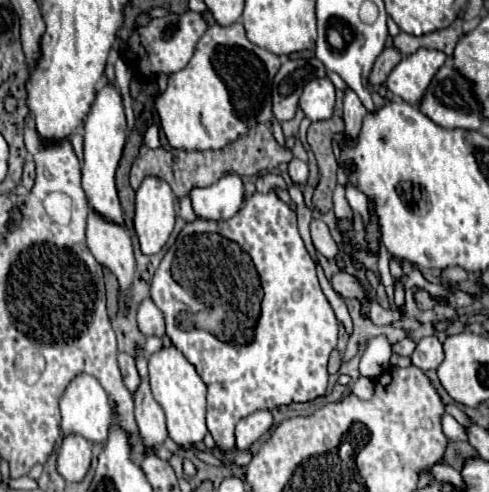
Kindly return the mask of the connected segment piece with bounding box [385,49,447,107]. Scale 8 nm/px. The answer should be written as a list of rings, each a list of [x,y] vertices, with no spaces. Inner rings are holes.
[[[419,49],[399,61],[399,65],[387,77],[391,93],[399,95],[411,105],[419,105],[427,85],[431,83],[437,69],[447,61],[447,55],[433,49]]]

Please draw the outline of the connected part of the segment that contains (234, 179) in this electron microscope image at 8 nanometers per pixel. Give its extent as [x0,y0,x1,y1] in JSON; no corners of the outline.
[189,175,245,221]

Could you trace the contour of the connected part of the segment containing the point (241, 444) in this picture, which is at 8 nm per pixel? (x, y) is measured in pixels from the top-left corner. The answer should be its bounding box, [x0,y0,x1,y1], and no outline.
[235,411,273,449]

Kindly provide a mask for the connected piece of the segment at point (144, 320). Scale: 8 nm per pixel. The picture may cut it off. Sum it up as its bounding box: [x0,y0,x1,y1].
[137,299,165,337]

